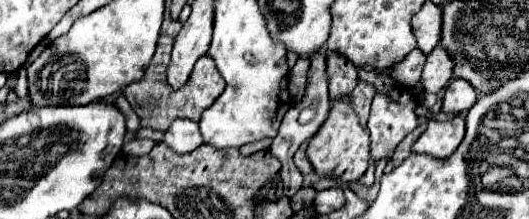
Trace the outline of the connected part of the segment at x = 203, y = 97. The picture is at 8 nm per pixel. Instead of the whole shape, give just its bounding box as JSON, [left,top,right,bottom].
[124,36,224,130]

